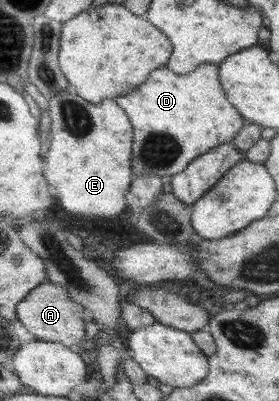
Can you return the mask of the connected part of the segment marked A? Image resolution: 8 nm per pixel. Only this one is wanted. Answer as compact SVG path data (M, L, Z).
M48 282L37 286L20 306L17 306L17 318L40 341L61 342L66 346L83 344L86 336L84 322L85 306L76 302L71 294L59 284Z

